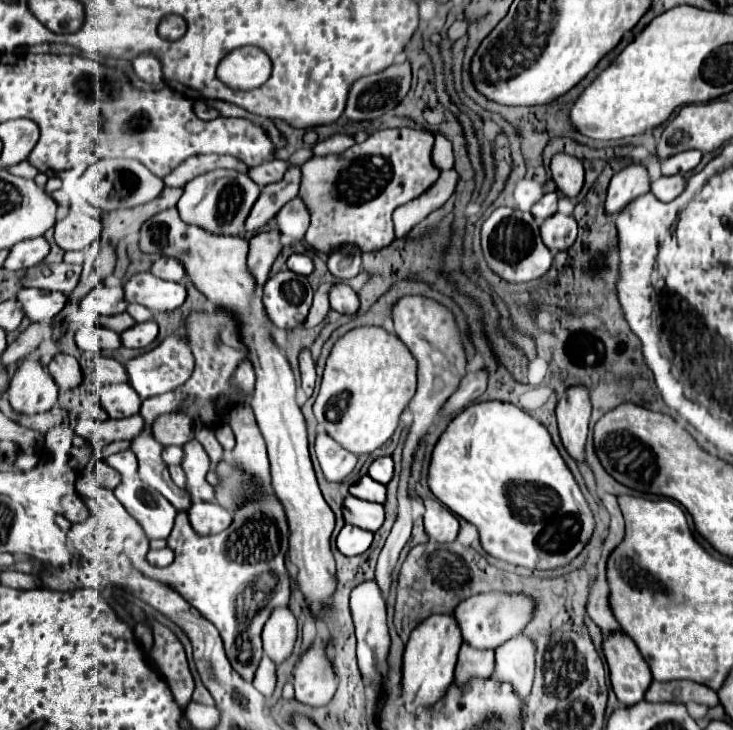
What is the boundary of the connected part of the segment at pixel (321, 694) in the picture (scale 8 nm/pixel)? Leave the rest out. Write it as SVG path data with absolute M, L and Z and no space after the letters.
M322 643L312 645L298 661L294 669L294 689L296 699L310 707L322 707L334 697L336 675Z

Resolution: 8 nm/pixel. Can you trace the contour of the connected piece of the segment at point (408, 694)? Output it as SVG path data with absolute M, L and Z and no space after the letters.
M430 615L424 623L414 627L404 649L402 679L404 679L404 703L412 707L434 705L446 693L450 681L454 681L456 655L462 645L462 633L454 615Z

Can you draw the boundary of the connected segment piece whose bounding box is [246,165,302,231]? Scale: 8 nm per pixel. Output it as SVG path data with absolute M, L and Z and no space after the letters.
M290 165L284 179L280 183L272 183L272 185L266 185L262 191L260 191L260 197L258 197L258 203L254 203L248 219L246 219L246 229L248 231L258 231L262 227L266 227L274 217L276 213L290 201L298 195L298 189L300 189L300 167L298 165Z

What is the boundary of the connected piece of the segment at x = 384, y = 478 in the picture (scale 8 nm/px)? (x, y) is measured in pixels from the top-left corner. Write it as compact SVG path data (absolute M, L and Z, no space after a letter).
M378 457L370 469L368 469L368 475L382 483L382 485L388 485L388 481L392 479L392 471L394 471L394 463L392 463L392 457Z

